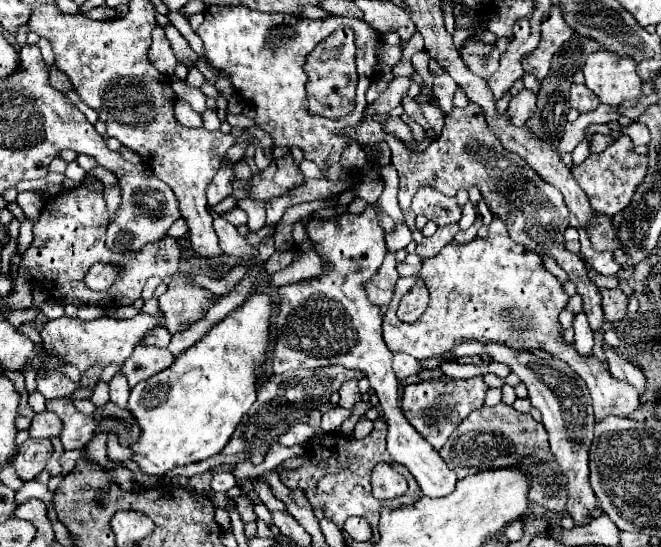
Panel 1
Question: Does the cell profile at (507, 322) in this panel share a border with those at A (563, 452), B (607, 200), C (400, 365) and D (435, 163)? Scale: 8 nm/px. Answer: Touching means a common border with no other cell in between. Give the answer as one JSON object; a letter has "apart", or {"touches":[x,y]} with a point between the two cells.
{"A":{"touches":[581,379]},"B":"apart","C":{"touches":[408,354]},"D":{"touches":[515,240]}}

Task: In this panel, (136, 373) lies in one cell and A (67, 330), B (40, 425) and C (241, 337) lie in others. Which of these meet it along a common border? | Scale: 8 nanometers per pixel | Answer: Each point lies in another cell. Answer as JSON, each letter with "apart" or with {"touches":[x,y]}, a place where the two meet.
{"A":{"touches":[130,355]},"B":"apart","C":{"touches":[155,374]}}

